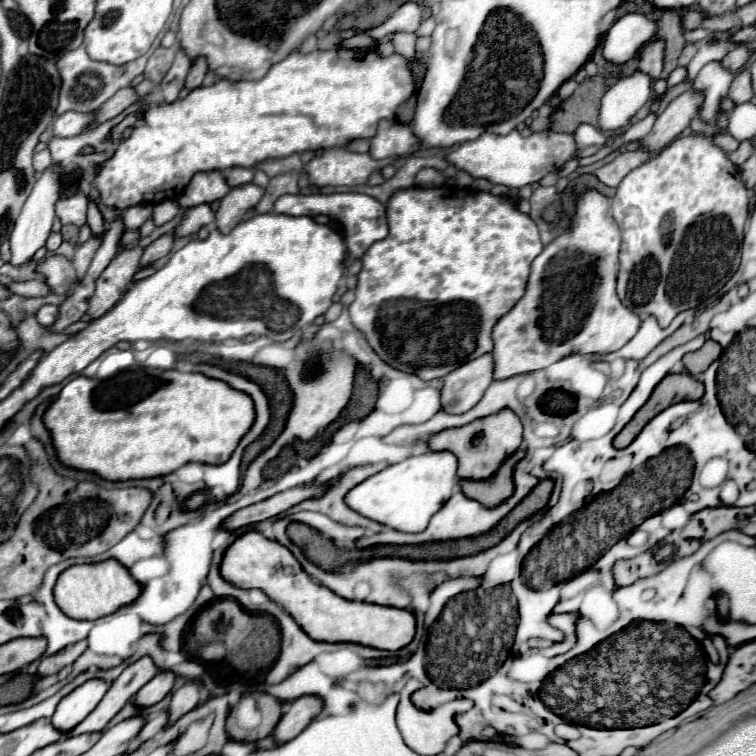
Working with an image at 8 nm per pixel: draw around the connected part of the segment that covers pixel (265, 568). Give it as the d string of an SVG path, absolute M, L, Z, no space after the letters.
M258 531L240 535L224 553L220 575L240 589L260 589L274 603L284 607L302 631L314 641L328 643L358 643L374 649L398 651L416 635L416 617L408 609L382 607L372 603L346 601L324 585L316 585L300 567L294 555L276 541L266 539Z

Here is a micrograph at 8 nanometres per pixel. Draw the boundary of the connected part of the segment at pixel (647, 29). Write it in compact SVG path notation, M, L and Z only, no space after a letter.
M628 13L624 17L620 17L612 27L610 31L606 33L604 37L604 47L602 47L602 53L604 53L604 59L610 61L610 63L616 63L616 65L622 65L630 59L634 59L638 55L638 51L656 35L656 23L654 21L648 21L642 13Z

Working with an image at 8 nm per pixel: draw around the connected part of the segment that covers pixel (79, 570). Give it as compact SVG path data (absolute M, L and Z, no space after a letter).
M108 559L102 563L86 563L86 565L72 565L68 567L56 581L54 597L58 607L74 619L100 619L112 615L120 607L134 603L140 595L142 587L130 575L130 571L118 563L116 559Z

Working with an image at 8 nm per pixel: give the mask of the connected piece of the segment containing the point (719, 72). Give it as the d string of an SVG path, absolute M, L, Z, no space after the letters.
M708 63L702 67L698 77L694 79L694 89L700 89L704 93L704 103L700 109L700 117L704 121L710 121L720 111L720 99L728 95L730 83L736 79L738 71L730 71L722 67L722 63Z

